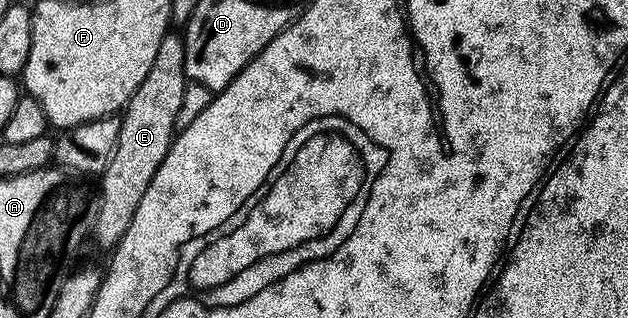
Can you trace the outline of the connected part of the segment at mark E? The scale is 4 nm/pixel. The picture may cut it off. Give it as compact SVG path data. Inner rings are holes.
M175 31L168 32L161 39L161 47L157 47L149 75L141 79L141 87L133 91L122 110L121 135L101 174L103 185L98 186L99 210L93 230L93 241L95 237L97 244L114 247L119 244L125 231L129 231L129 223L133 223L133 215L137 215L137 207L141 207L141 199L145 191L149 191L149 183L153 183L153 175L157 175L157 167L161 167L177 132L175 120L177 111L181 111L181 99L185 99L188 80L182 36L178 32L175 34Z

